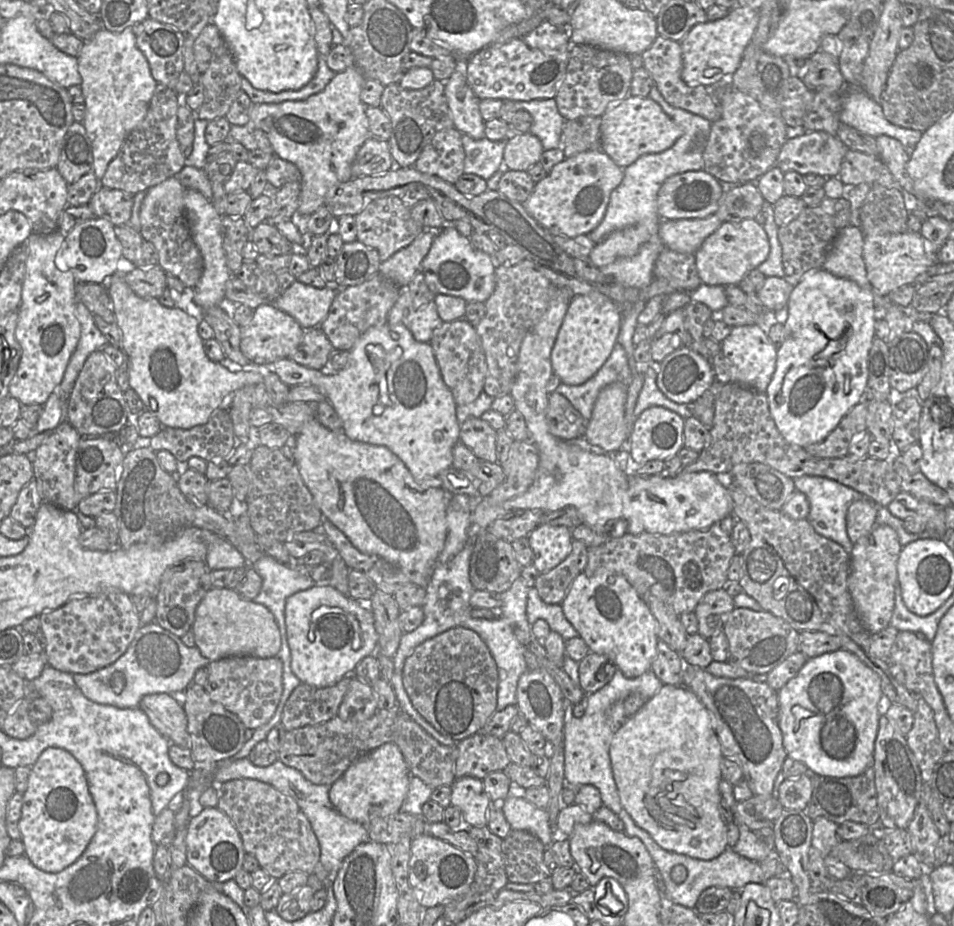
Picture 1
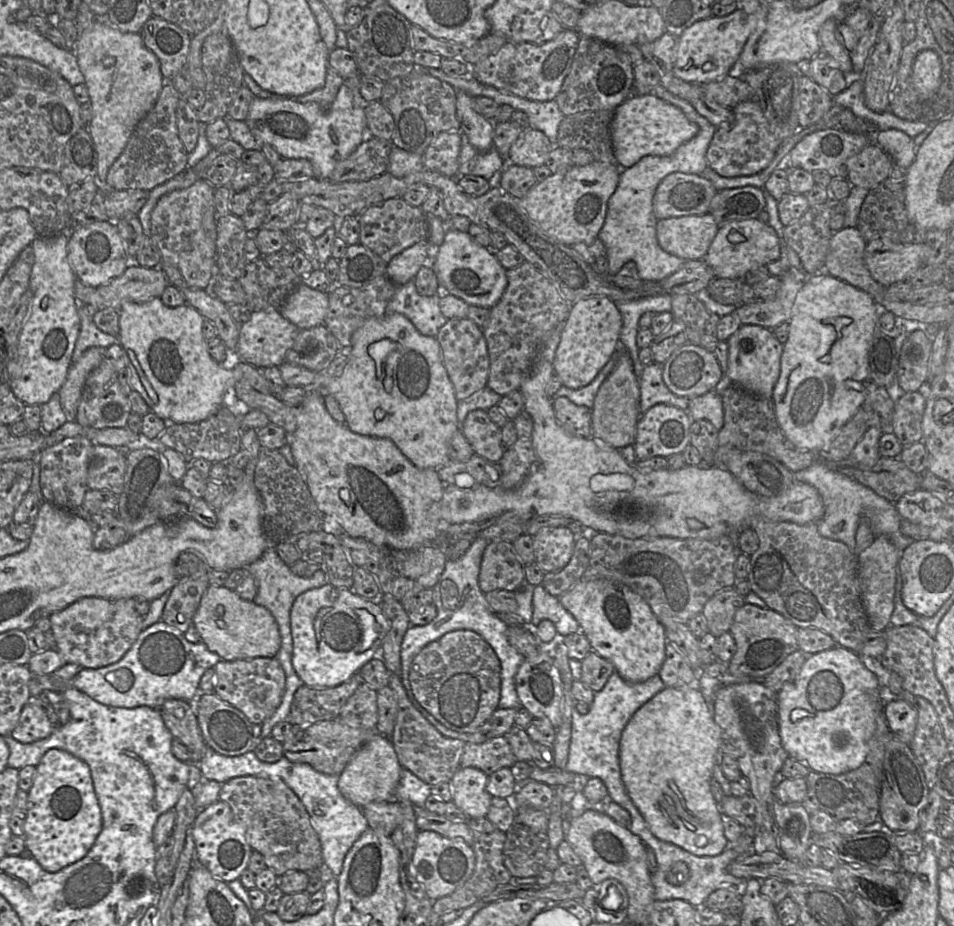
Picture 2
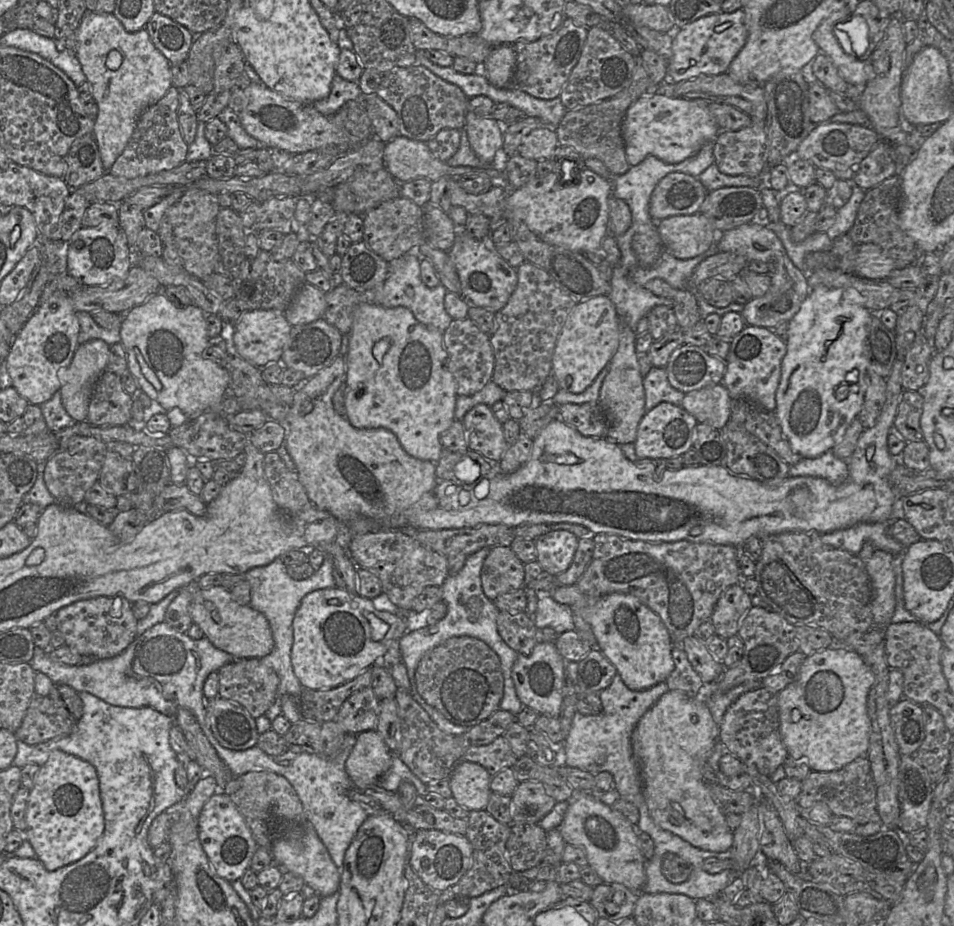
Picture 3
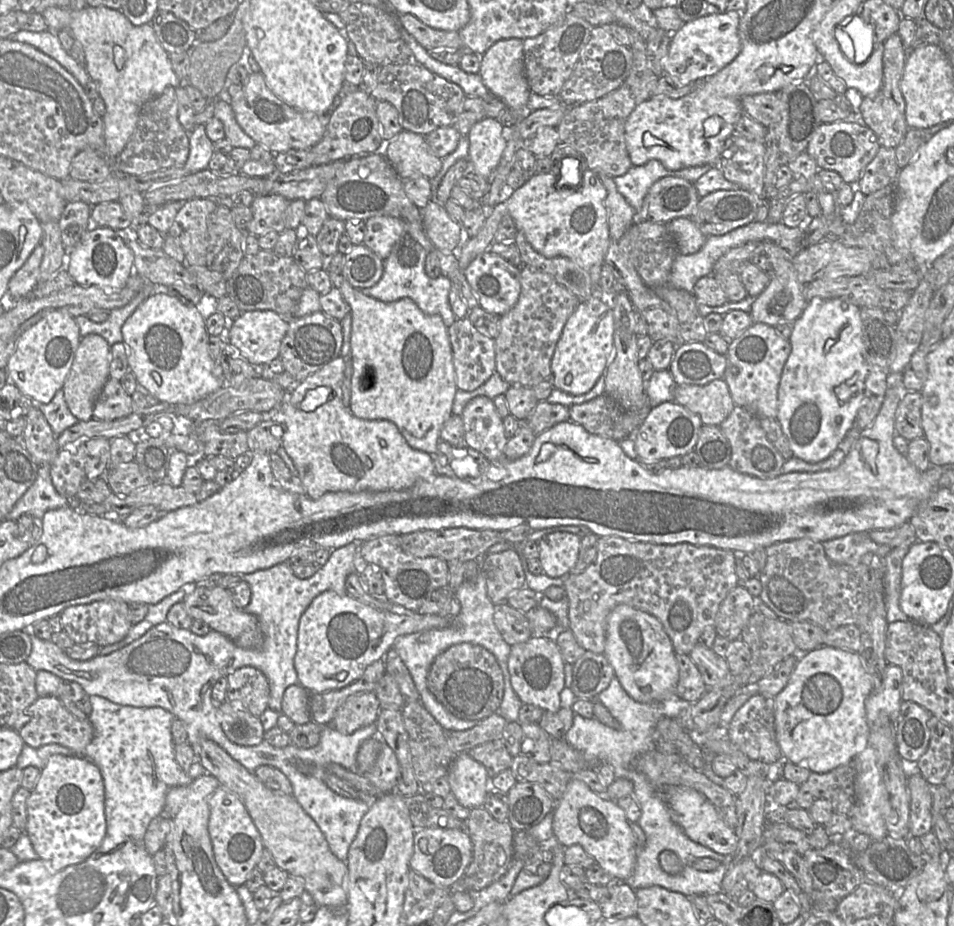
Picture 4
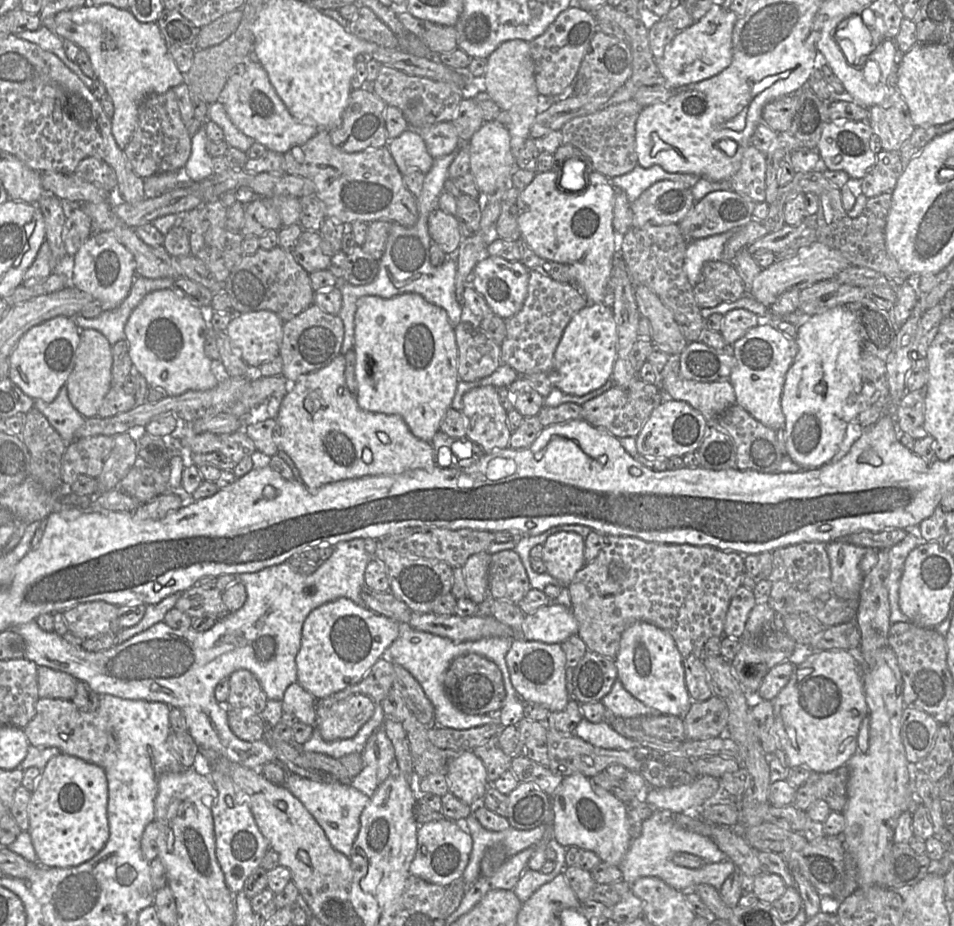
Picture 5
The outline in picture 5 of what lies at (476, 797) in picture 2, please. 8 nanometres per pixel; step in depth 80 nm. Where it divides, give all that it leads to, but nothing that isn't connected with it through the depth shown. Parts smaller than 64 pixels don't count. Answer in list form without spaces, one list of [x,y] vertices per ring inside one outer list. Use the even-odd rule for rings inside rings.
[[[465,751],[450,758],[446,776],[449,791],[470,806],[482,802],[487,787],[491,784],[483,761],[473,751]]]

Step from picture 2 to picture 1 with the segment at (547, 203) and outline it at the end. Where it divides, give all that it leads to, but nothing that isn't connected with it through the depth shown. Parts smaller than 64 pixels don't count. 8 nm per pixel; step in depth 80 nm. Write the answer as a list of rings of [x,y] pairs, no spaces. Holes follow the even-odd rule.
[[[602,150],[578,153],[556,164],[545,178],[535,184],[522,206],[551,235],[570,238],[588,235],[602,221],[611,192],[623,180],[623,169]]]

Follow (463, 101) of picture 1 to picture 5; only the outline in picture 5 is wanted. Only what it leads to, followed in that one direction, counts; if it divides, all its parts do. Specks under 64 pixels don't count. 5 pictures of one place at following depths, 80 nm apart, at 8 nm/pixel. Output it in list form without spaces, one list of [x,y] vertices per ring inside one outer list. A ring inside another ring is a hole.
[[[486,121],[469,142],[470,169],[481,195],[490,195],[501,186],[510,184],[516,162],[511,154],[510,135],[506,127],[495,121]]]

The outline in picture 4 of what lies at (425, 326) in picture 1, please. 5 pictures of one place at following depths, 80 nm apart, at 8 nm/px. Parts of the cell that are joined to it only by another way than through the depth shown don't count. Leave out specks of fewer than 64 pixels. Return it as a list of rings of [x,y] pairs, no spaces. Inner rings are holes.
[[[406,233],[393,246],[389,256],[384,260],[384,272],[378,283],[370,288],[362,289],[361,292],[385,303],[410,298],[423,313],[440,316],[445,326],[449,328],[457,320],[449,304],[452,283],[443,275],[437,278],[428,277],[424,268],[426,256],[425,249]]]

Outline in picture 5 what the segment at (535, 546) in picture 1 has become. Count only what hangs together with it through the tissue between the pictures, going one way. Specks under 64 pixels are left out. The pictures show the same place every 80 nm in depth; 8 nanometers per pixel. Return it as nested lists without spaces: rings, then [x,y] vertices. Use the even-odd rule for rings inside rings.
[[[557,532],[543,543],[543,556],[547,573],[568,587],[579,570],[586,565],[585,538],[576,532]]]

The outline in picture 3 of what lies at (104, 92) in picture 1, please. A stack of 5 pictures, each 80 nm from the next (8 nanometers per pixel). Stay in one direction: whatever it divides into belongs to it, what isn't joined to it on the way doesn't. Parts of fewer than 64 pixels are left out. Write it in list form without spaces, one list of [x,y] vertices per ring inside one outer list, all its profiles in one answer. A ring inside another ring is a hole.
[[[87,9],[75,32],[78,39],[76,57],[98,105],[92,135],[108,172],[129,142],[141,114],[172,86],[171,65],[154,46],[145,27],[137,32],[127,32],[113,13]]]

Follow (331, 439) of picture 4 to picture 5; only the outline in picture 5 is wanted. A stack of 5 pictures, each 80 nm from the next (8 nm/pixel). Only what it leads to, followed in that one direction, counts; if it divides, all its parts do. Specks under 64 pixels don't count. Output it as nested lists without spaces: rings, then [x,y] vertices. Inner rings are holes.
[[[339,354],[327,366],[290,383],[276,417],[280,435],[274,441],[293,460],[308,491],[315,494],[323,485],[345,479],[433,469],[431,442],[415,437],[399,415],[361,409],[346,385],[345,367],[345,355]]]

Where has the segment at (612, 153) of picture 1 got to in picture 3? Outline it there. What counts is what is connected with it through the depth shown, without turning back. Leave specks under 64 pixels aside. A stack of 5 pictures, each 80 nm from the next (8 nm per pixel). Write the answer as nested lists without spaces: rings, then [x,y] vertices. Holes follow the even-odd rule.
[[[657,93],[635,101],[622,122],[625,155],[630,167],[638,165],[647,156],[677,164],[696,154],[704,144],[715,142],[721,130],[708,110],[709,102],[712,101],[669,98]]]

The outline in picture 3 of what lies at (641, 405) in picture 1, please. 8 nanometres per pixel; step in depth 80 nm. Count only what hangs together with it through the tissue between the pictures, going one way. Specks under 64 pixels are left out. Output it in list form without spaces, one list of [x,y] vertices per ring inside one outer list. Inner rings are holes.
[[[653,366],[643,377],[645,410],[648,412],[661,402],[680,405],[685,393],[673,388],[668,381],[665,368]]]

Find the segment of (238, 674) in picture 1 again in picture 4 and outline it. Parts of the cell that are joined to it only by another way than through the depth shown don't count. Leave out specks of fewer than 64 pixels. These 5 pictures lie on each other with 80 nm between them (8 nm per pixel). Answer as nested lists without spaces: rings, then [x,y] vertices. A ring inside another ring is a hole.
[[[244,666],[226,676],[228,701],[240,702],[252,715],[260,717],[268,708],[270,686],[257,668]]]

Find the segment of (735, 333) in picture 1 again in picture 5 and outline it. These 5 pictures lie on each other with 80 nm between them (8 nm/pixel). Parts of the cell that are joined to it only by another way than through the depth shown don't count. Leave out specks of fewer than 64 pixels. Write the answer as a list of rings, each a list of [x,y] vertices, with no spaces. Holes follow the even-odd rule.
[[[759,318],[759,324],[737,340],[730,350],[735,357],[735,366],[728,381],[733,386],[736,404],[766,427],[784,429],[781,396],[786,374],[797,355],[796,338],[784,335],[775,323],[762,322]]]

